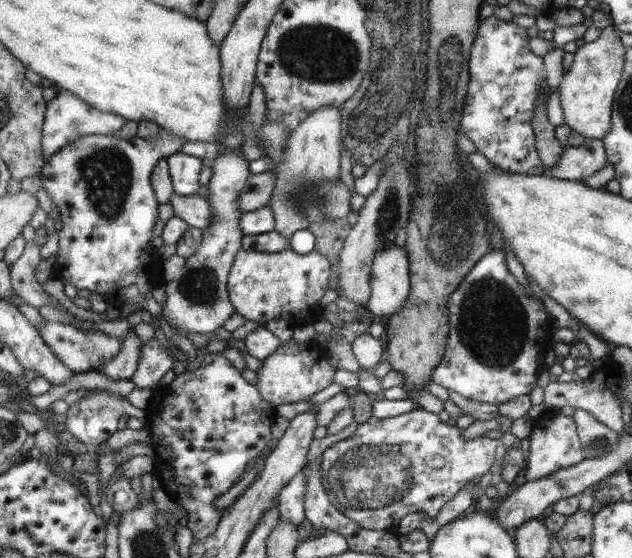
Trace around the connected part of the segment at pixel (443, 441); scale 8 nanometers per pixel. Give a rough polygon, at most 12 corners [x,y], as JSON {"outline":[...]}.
{"outline":[[419,407],[326,448],[328,501],[357,527],[433,519],[497,441]]}

